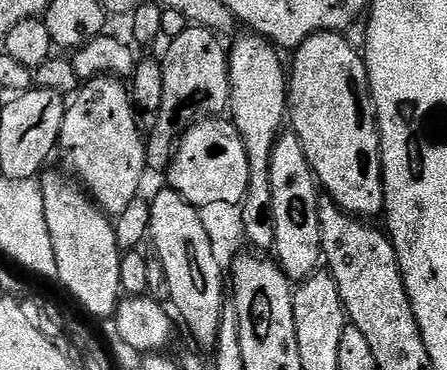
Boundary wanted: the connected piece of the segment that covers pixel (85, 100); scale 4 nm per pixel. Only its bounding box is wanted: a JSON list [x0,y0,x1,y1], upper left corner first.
[58,76,148,216]

